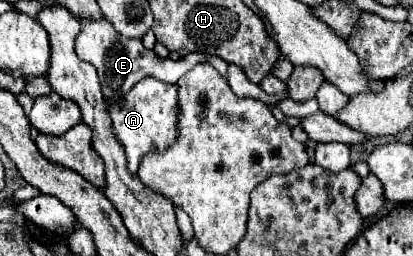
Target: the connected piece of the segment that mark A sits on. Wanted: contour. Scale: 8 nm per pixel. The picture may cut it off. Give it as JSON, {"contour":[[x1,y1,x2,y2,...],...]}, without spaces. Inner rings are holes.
{"contour":[[154,77,142,79,136,87,132,87,122,101,106,101,108,115,112,117,112,133,120,141,126,153,128,171,132,175,138,173,140,161,146,153,166,151,178,137,180,125,180,107,178,107,178,87,158,81]]}

